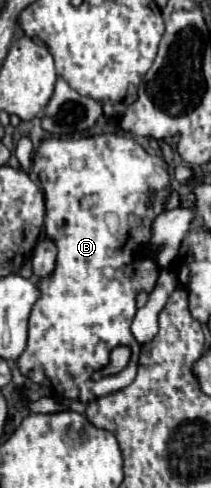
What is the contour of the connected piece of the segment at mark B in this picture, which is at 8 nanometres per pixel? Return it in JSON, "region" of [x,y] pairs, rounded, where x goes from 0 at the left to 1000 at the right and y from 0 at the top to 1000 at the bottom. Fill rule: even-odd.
{"region":[[[550,273],[417,277],[379,285],[209,285],[190,289],[152,322],[152,346],[180,359],[209,391],[209,469],[218,486],[246,490],[275,506],[275,531],[246,568],[190,576],[199,609],[142,641],[133,711],[95,727],[85,752],[142,781],[227,793],[303,818],[427,826],[455,814],[588,797],[645,773],[664,707],[616,682],[616,662],[645,645],[645,605],[664,596],[720,600],[758,564],[739,531],[701,518],[720,453],[787,428],[787,412],[806,400],[806,355],[777,326],[692,314],[682,301],[626,281]],[[711,391],[730,391],[739,400],[720,404],[720,424],[692,424],[692,404]],[[559,707],[616,711],[626,727],[607,752],[540,768],[493,768],[483,777],[436,781],[436,764],[483,760],[521,744],[521,723]]]}

